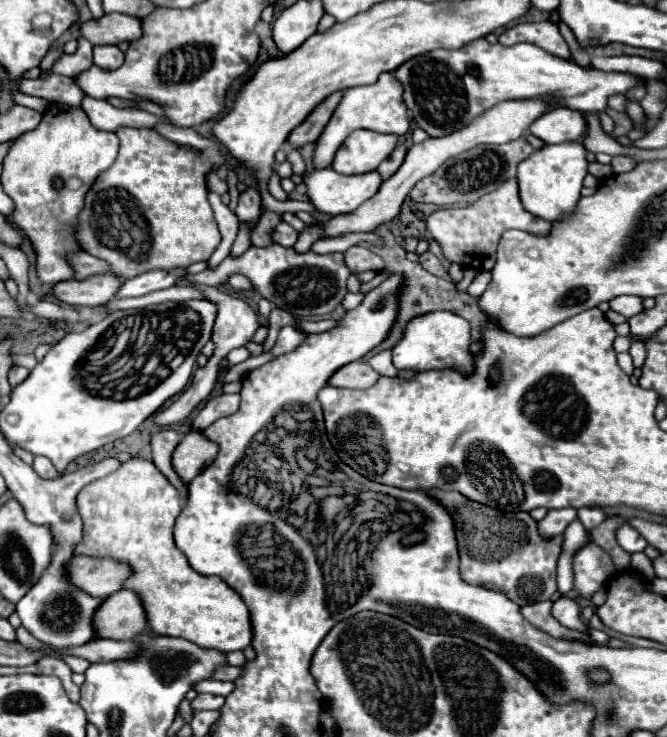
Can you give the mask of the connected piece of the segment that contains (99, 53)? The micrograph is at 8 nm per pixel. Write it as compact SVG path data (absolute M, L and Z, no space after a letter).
M97 45L94 46L94 64L104 68L104 70L112 70L122 66L124 62L124 54L120 52L117 45Z

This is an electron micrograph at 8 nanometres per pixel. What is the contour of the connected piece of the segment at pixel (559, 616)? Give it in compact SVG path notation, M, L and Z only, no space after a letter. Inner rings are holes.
M558 598L558 600L554 602L554 606L552 606L552 616L554 616L562 626L589 635L588 627L580 618L580 610L578 610L576 600Z

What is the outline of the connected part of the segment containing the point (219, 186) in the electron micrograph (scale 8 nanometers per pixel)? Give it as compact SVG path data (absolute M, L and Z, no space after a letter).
M214 171L208 174L207 185L209 189L218 193L219 195L223 195L224 193L228 192L226 182L223 181Z

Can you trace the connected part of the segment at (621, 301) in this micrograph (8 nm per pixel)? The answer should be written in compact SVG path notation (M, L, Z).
M618 296L618 298L614 298L610 302L610 308L614 312L624 314L626 318L632 318L632 316L636 316L636 314L640 314L644 310L642 298L638 298L638 296Z

